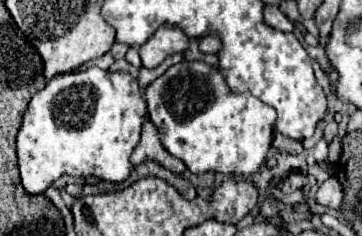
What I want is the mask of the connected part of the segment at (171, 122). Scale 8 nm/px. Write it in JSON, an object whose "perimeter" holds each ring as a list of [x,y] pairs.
{"perimeter":[[[179,62],[173,64],[163,76],[155,78],[145,90],[143,98],[147,102],[149,120],[157,126],[161,134],[161,144],[169,154],[183,160],[189,172],[205,174],[205,172],[221,172],[221,174],[241,174],[253,176],[261,170],[267,160],[267,150],[273,142],[273,126],[277,120],[277,112],[265,102],[253,98],[251,94],[235,94],[229,90],[219,68],[207,62]]]}

